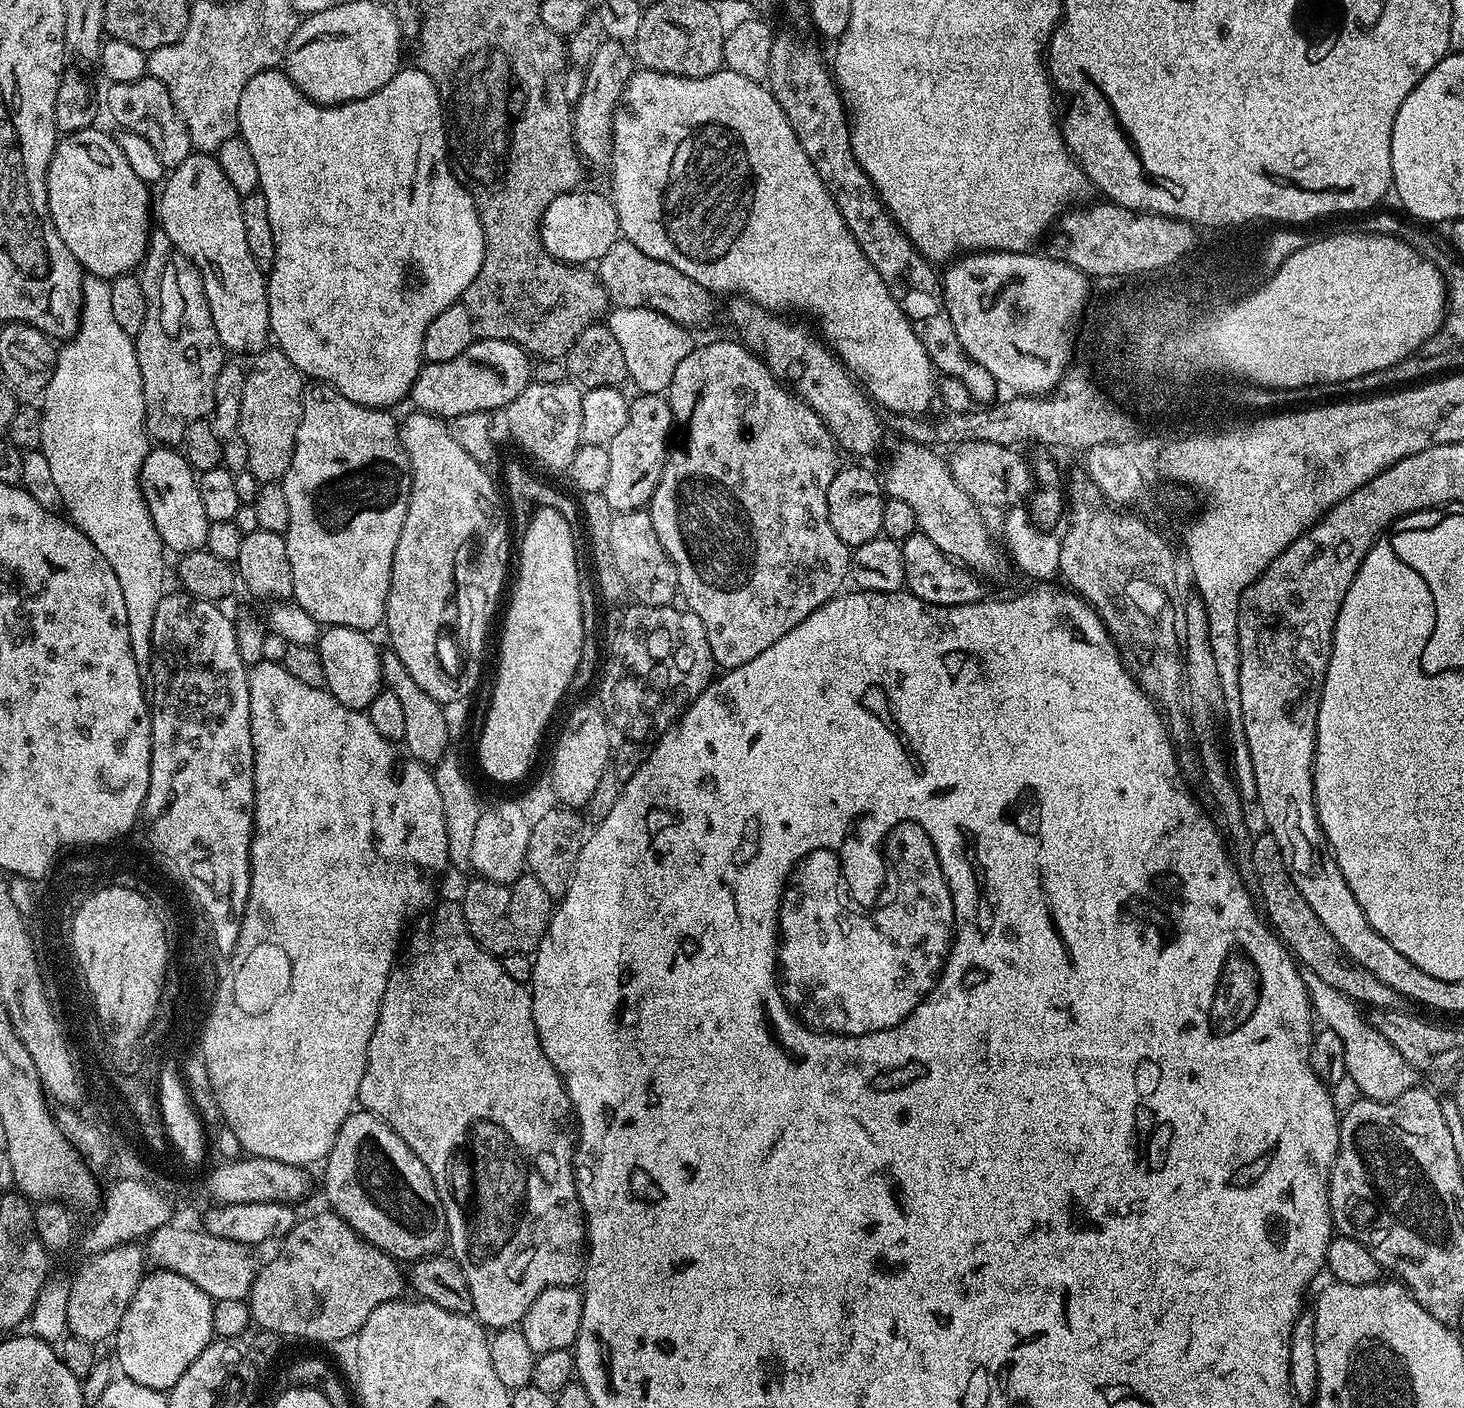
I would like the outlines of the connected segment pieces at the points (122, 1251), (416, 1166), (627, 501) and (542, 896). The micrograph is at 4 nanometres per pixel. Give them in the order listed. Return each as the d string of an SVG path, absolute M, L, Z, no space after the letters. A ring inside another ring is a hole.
M139 1243L119 1244L106 1252L97 1253L84 1265L80 1273L71 1281L69 1296L67 1331L93 1346L99 1340L115 1337L120 1328L122 1318L126 1314L126 1306L130 1306L130 1298L134 1298L134 1290L138 1290L140 1279L146 1274L146 1252Z
M354 1110L348 1115L346 1122L342 1122L342 1126L334 1138L334 1146L328 1151L327 1157L323 1161L323 1168L324 1196L328 1199L327 1207L335 1212L336 1215L341 1216L362 1239L370 1242L386 1255L391 1256L393 1260L397 1262L405 1262L404 1260L415 1262L424 1256L437 1255L447 1245L448 1227L446 1226L446 1214L442 1210L442 1198L438 1198L438 1190L434 1186L434 1178L430 1178L426 1166L422 1166L422 1158L418 1158L418 1154L414 1154L414 1150L410 1150L410 1146L406 1146L406 1142L402 1142L402 1138L398 1138L398 1134L394 1134L394 1130L390 1130L390 1126L386 1126L386 1122L382 1122L374 1114L363 1110Z
M640 394L637 397L629 403L626 426L622 426L621 432L606 445L610 454L610 470L606 473L603 493L613 513L638 512L651 501L668 458L670 437L674 432L672 411L663 395Z
M523 874L512 884L495 884L473 878L464 892L462 907L466 926L476 942L493 956L501 958L514 952L531 953L540 944L552 920L554 900L542 890L531 874Z

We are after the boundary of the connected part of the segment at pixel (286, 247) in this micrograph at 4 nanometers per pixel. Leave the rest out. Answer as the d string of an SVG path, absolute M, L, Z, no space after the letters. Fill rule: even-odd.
M404 66L394 74L394 78L390 78L390 82L386 82L386 86L382 86L382 90L378 90L366 98L351 100L345 104L315 104L309 96L303 96L297 90L296 84L288 79L287 71L280 68L267 68L254 74L254 78L250 78L250 82L246 82L246 90L242 90L242 99L238 102L238 134L246 142L246 146L250 146L250 151L254 154L254 162L258 165L258 178L260 179L259 191L263 192L266 198L266 210L270 210L270 230L274 230L274 262L272 263L272 271L267 273L266 279L268 282L268 327L275 347L284 352L286 358L290 358L290 362L294 362L296 369L305 377L311 378L313 376L313 381L323 382L335 388L343 396L350 398L350 402L358 402L367 408L391 409L393 407L391 404L398 403L403 396L405 399L411 393L414 382L418 378L424 360L426 326L430 326L430 322L434 322L434 318L438 318L438 314L442 314L442 310L446 310L463 297L470 282L474 282L478 270L482 270L482 258L484 257L484 235L482 234L482 222L478 218L478 210L474 206L470 194L460 183L457 173L453 169L453 173L448 169L448 164L450 165L450 136L446 131L446 109L440 99L439 88L419 68Z

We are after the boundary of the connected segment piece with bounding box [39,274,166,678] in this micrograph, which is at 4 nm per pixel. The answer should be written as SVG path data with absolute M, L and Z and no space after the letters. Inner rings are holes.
M88 274L84 277L84 285L82 286L82 298L84 301L80 307L80 325L71 340L59 345L56 353L56 367L52 369L50 382L42 393L44 404L42 403L42 438L40 439L39 451L43 452L46 462L50 462L54 486L58 486L60 502L67 519L71 520L73 526L78 530L82 530L82 534L86 534L86 538L90 538L90 542L94 542L94 550L98 550L98 554L102 554L102 558L106 558L106 562L110 562L110 567L118 578L118 586L122 586L122 598L126 601L126 620L130 635L130 648L134 653L135 665L138 666L139 674L144 678L149 675L152 667L154 614L157 613L158 604L162 602L166 595L166 588L164 588L164 556L166 557L166 549L162 538L158 534L158 530L154 530L154 522L150 518L150 512L144 501L144 496L140 492L142 462L150 451L150 437L147 428L144 426L146 402L144 401L144 391L142 390L142 374L140 373L140 363L136 357L136 346L133 337L128 336L126 330L122 330L122 326L118 326L118 322L114 318L114 310L112 310L110 303L111 289L111 283L100 276Z

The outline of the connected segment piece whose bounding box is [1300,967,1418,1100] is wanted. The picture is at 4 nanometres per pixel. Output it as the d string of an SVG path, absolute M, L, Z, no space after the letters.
M1300 968L1300 977L1304 979L1304 985L1308 991L1308 999L1312 1001L1312 1011L1318 1017L1325 1029L1334 1031L1342 1038L1345 1046L1345 1070L1347 1079L1356 1083L1356 1088L1361 1097L1369 1100L1393 1100L1406 1090L1417 1087L1418 1073L1386 1038L1372 1025L1371 1019L1367 1015L1363 1016L1361 1005L1354 1002L1350 997L1344 996L1338 990L1334 990L1329 983L1322 982L1314 971Z

